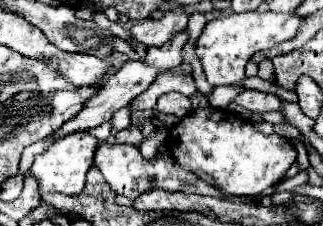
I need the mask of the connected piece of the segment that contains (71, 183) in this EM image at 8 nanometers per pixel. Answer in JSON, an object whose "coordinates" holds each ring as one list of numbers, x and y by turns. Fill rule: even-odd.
{"coordinates":[[74,132,64,136,62,140,54,142,46,152,38,154,34,158,34,164,30,168,30,176,38,180,40,194,44,192,62,192,62,194,80,194,84,190,86,172,94,162,94,148,98,140,90,136,88,132]]}

